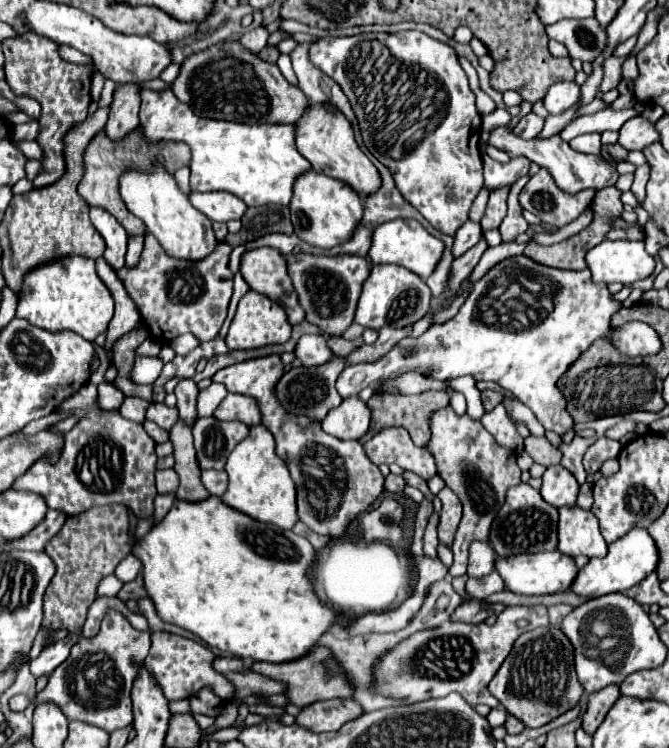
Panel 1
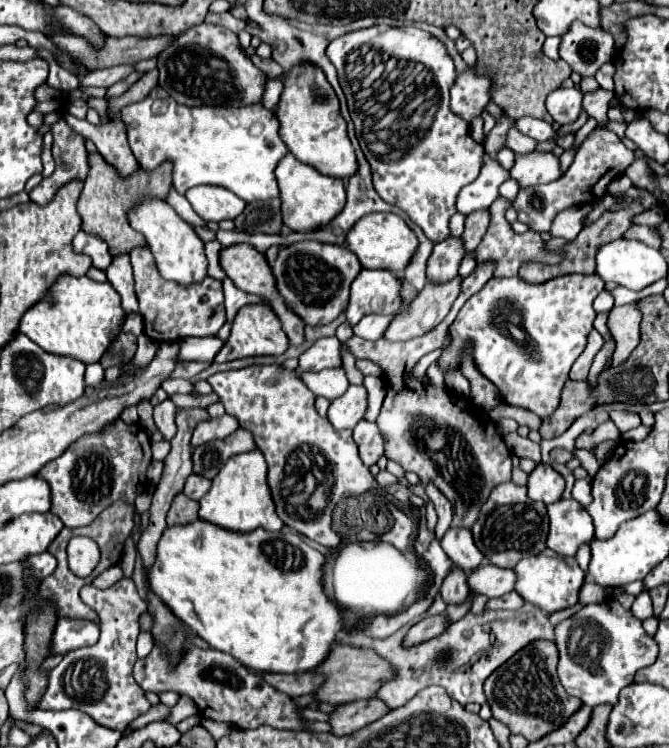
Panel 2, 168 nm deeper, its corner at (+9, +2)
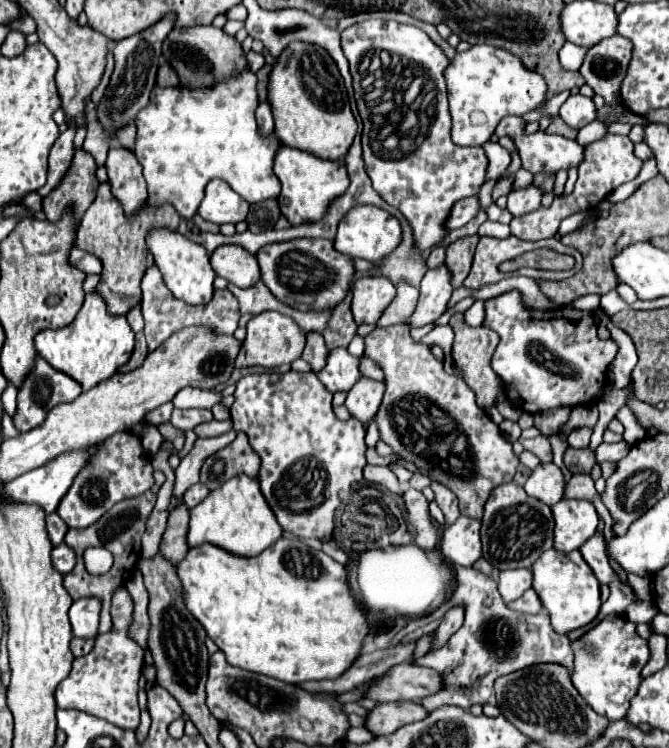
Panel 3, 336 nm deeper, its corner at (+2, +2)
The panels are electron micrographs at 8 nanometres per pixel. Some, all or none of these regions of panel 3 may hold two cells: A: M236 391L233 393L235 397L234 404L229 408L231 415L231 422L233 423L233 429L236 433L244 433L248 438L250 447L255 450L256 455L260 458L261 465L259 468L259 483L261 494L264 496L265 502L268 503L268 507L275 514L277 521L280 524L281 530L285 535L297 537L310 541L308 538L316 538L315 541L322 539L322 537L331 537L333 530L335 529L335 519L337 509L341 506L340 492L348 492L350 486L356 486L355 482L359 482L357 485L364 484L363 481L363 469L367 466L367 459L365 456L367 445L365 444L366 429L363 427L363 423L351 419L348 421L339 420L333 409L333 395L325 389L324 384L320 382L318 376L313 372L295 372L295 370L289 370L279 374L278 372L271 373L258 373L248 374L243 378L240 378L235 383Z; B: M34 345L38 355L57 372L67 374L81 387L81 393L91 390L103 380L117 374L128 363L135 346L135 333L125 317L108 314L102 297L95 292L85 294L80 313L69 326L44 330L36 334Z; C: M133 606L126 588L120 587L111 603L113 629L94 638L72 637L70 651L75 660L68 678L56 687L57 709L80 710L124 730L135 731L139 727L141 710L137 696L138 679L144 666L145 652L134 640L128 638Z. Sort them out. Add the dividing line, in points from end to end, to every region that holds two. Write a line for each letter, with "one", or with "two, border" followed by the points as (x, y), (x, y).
A: one
B: one
C: two, border (96, 637), (90, 651), (75, 658)

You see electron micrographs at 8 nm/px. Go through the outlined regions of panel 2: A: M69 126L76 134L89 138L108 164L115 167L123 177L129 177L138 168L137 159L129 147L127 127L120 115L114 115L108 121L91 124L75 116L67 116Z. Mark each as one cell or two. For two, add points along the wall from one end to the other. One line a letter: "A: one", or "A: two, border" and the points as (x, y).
A: one

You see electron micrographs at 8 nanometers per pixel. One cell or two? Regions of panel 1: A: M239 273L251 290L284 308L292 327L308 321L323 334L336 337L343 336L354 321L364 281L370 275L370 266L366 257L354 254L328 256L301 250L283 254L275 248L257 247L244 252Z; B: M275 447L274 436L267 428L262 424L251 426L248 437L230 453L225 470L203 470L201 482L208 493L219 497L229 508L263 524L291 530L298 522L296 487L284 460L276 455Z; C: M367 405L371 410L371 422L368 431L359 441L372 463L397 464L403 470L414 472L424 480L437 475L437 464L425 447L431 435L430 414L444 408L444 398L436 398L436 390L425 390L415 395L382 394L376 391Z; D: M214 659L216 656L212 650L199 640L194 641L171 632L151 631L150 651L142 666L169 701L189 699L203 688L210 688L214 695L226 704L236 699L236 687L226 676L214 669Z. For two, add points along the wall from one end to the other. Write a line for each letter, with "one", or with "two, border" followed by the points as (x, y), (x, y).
A: two, border (285, 254), (284, 259), (287, 273), (292, 282), (298, 303), (304, 312), (305, 320)
B: two, border (225, 470), (227, 485), (219, 497)
C: two, border (362, 444), (384, 427), (402, 426), (416, 445), (424, 447)
D: one

